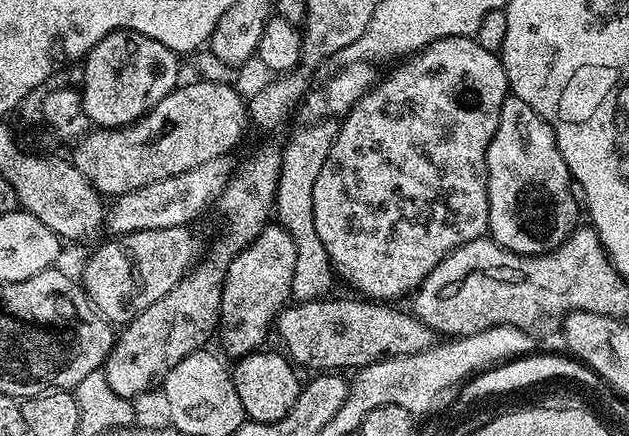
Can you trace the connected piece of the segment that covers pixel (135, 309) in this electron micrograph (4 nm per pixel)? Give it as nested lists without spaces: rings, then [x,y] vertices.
[[[184,225],[164,227],[156,231],[123,233],[110,239],[114,241],[104,242],[87,259],[86,266],[82,269],[80,284],[86,291],[86,298],[92,302],[101,317],[106,318],[115,326],[125,326],[136,315],[140,315],[140,311],[152,307],[152,303],[156,303],[156,299],[168,295],[168,291],[172,291],[172,287],[176,287],[176,283],[180,283],[180,279],[184,279],[186,272],[194,266],[195,261],[199,260],[198,241],[194,238],[192,230],[193,228]]]

